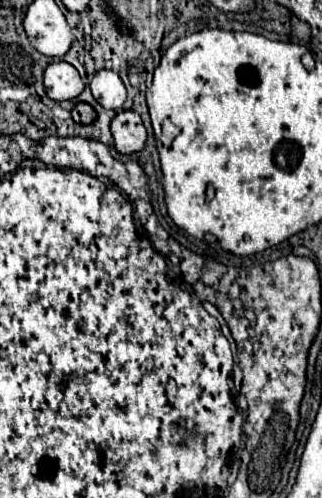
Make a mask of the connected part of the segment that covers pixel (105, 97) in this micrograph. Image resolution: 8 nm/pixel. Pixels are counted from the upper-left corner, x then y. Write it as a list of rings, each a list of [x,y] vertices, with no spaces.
[[[101,69],[91,79],[91,93],[105,109],[121,109],[125,103],[127,91],[121,77],[115,71]]]

